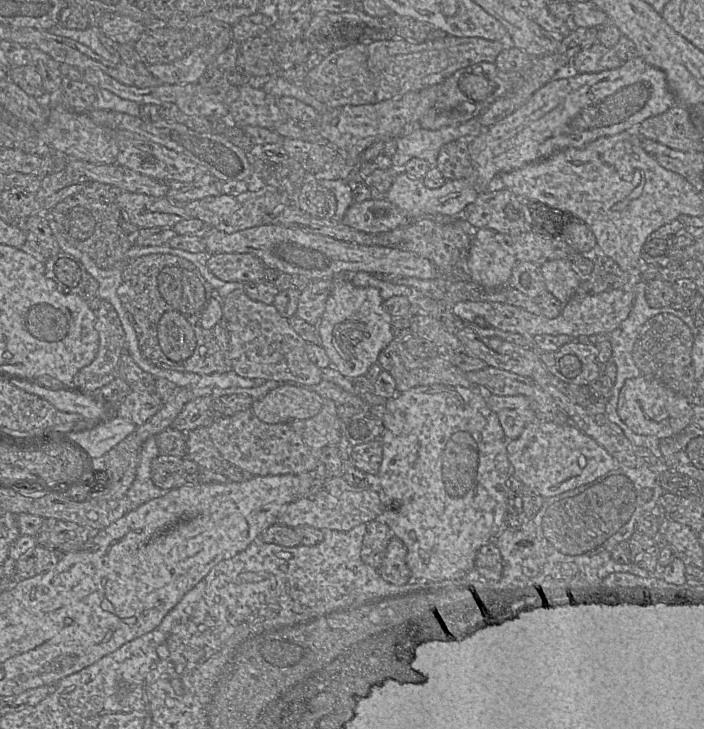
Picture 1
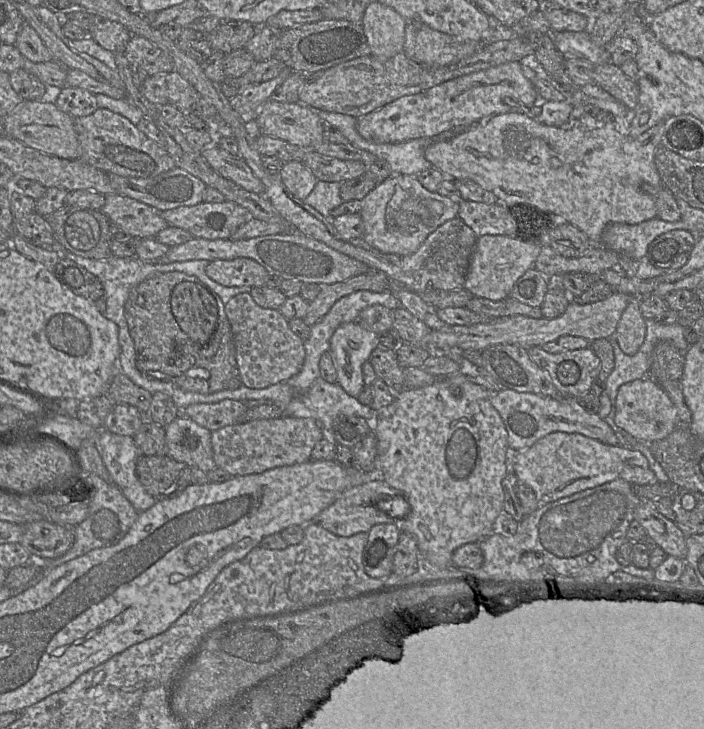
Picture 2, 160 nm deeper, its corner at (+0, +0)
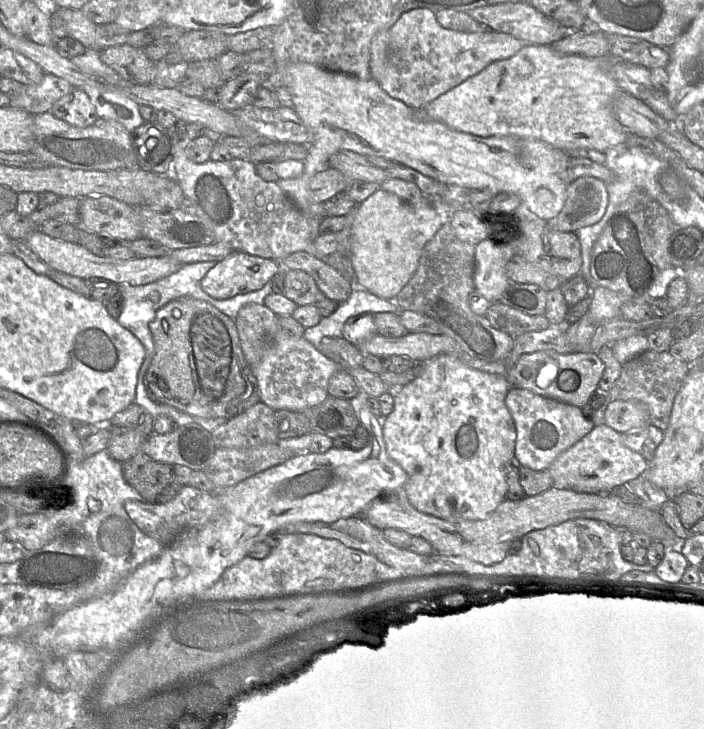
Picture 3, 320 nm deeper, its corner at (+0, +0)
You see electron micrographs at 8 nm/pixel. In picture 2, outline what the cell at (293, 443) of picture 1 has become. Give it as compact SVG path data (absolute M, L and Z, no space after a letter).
M288 416L252 420L211 432L216 467L232 477L259 474L277 467L305 463L311 460L312 451L321 439L322 430L316 420Z

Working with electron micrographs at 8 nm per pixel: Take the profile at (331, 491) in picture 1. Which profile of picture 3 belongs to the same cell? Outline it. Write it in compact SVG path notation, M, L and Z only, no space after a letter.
M555 487L538 495L525 496L519 501L505 498L494 512L483 520L444 520L425 514L415 509L402 492L385 492L370 503L362 515L368 523L380 530L395 528L411 536L424 538L432 545L435 553L464 556L485 565L501 562L507 556L514 539L521 539L530 531L577 518L601 520L614 527L625 526L631 531L643 532L653 541L662 542L666 548L677 548L678 540L659 511L639 504L626 503L608 493L585 493Z

